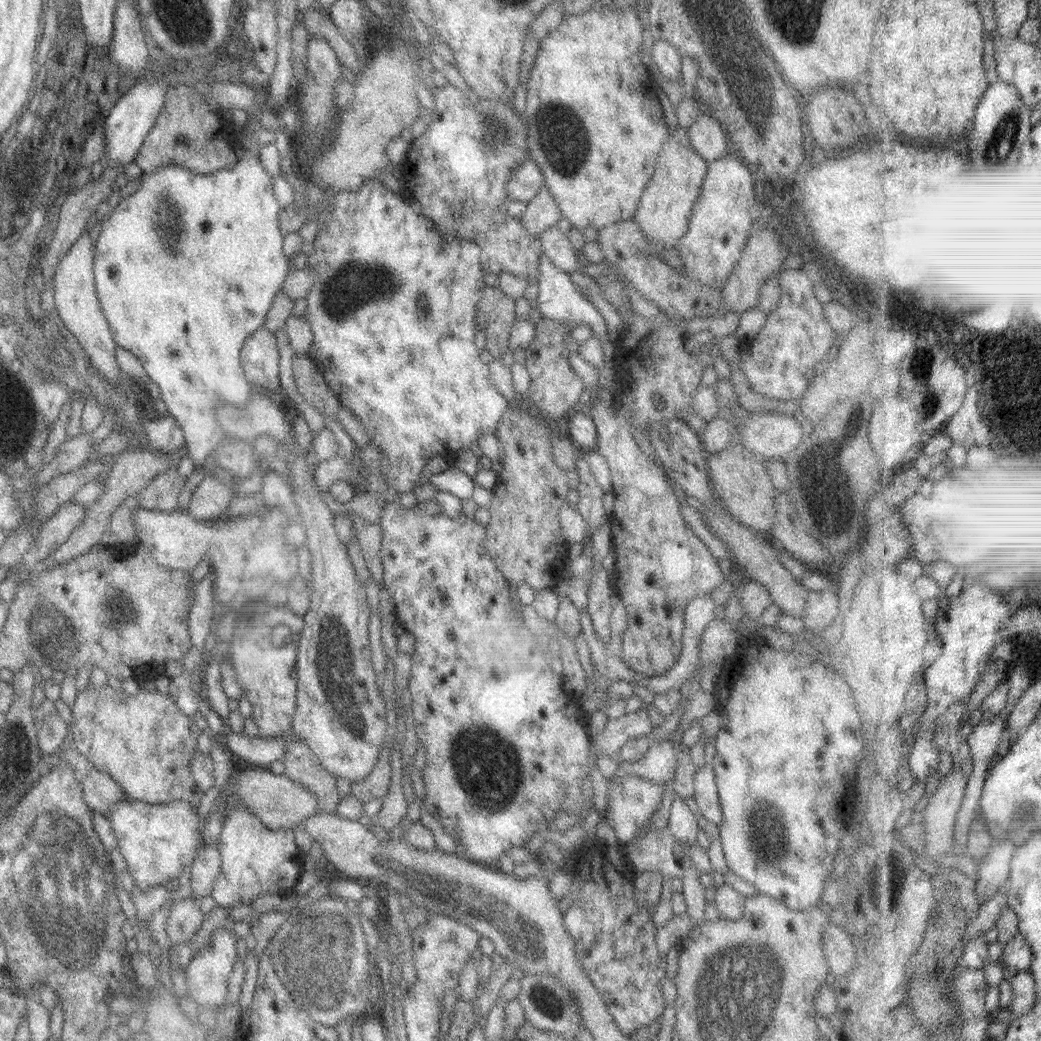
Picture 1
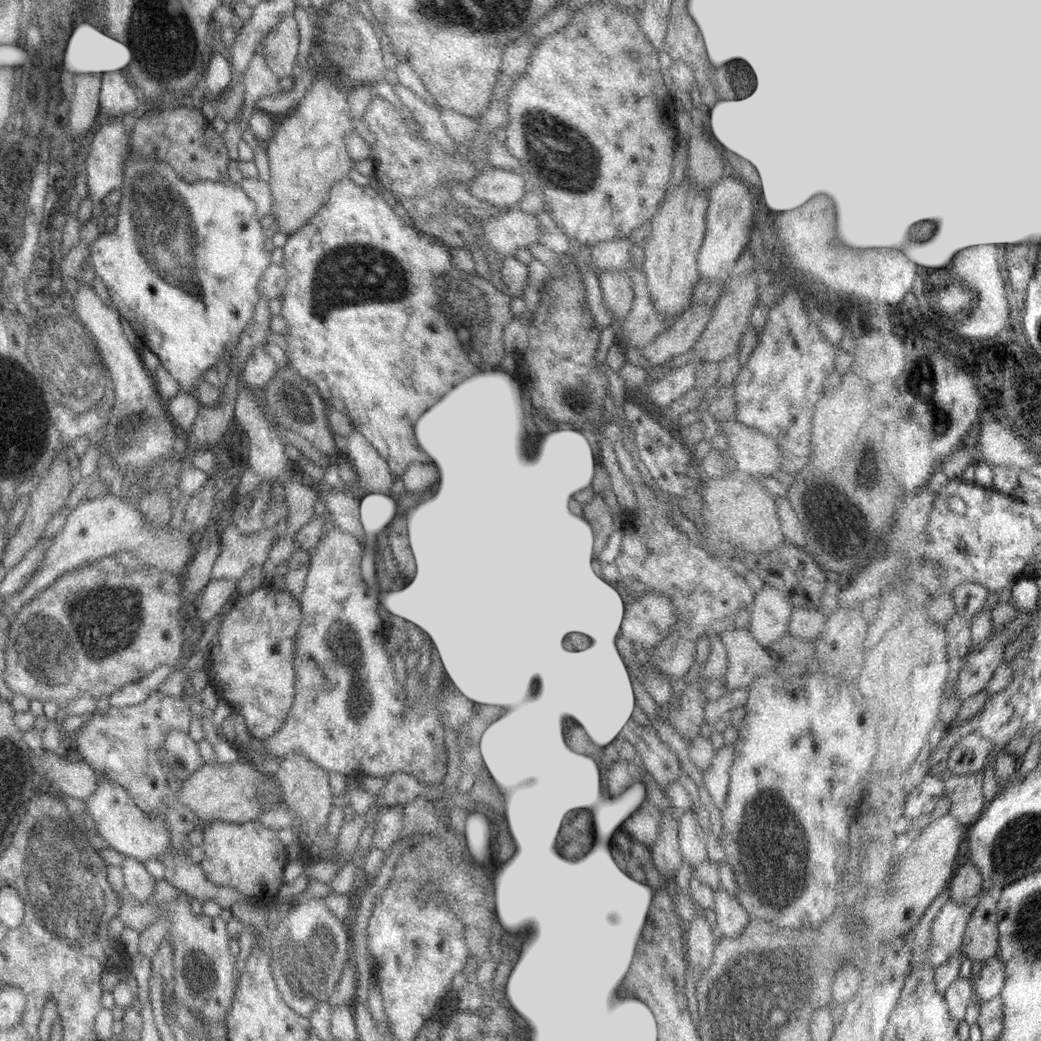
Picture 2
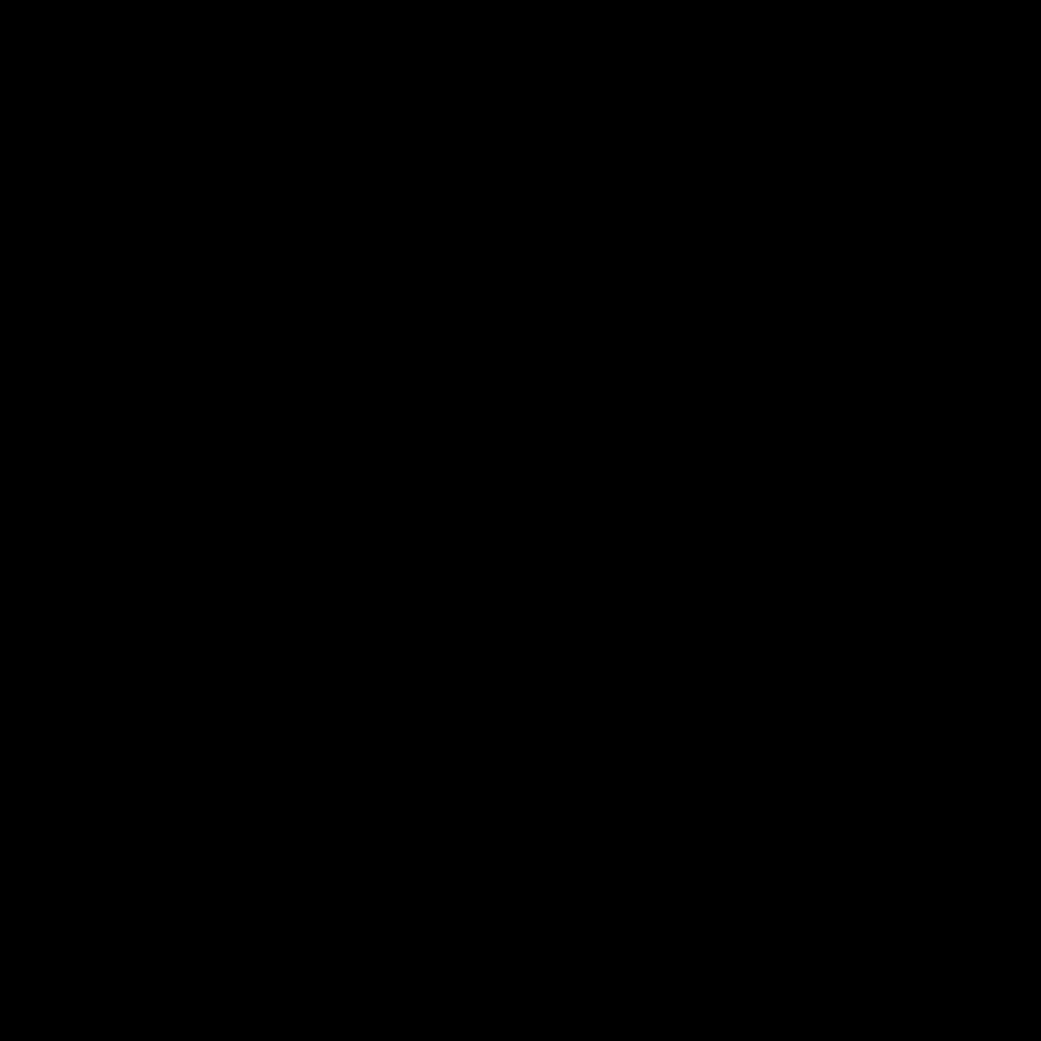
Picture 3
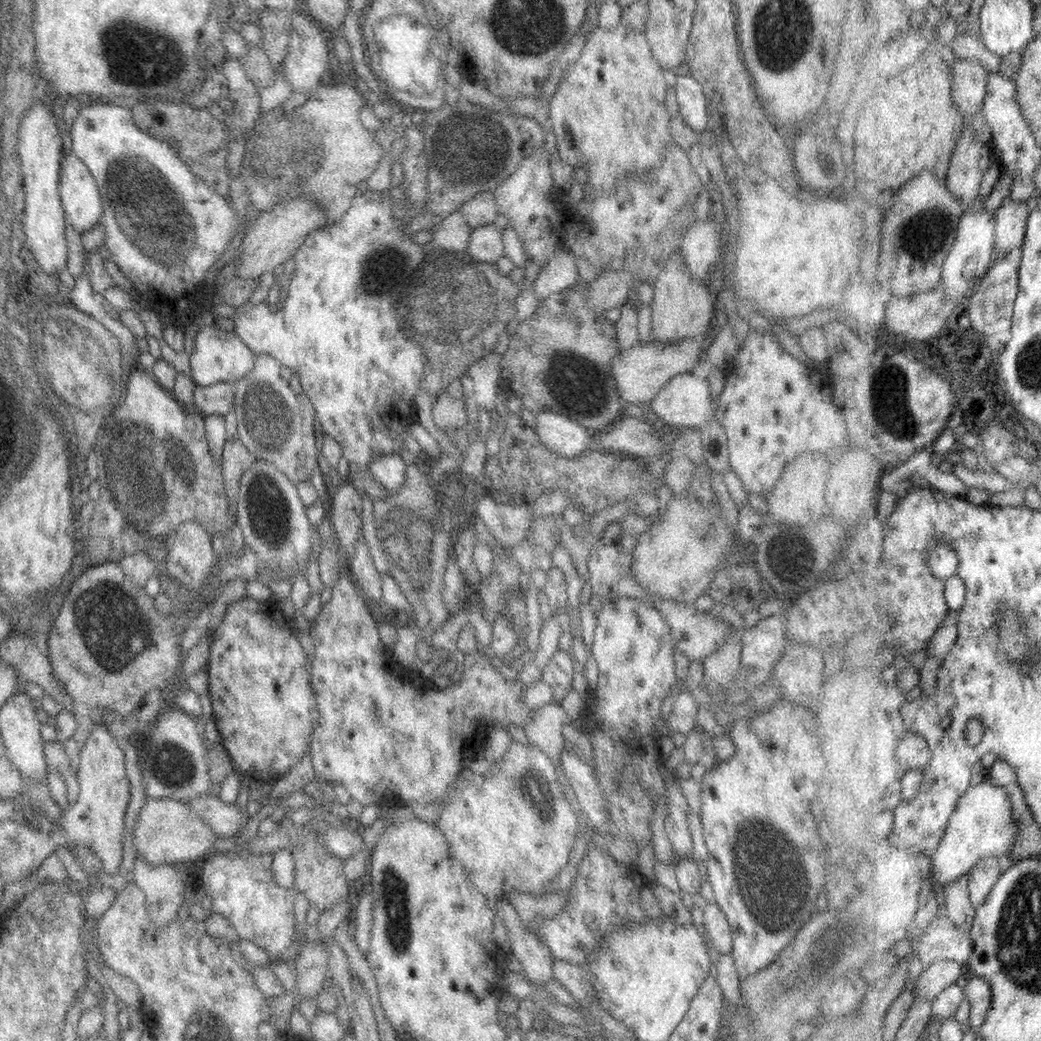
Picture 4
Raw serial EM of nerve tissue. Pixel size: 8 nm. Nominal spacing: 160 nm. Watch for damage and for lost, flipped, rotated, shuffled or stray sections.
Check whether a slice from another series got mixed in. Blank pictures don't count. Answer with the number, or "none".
none

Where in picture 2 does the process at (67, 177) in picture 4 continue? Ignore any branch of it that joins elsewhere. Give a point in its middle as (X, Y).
(110, 147)

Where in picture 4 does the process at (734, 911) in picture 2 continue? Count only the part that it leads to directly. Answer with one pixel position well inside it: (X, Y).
(718, 929)

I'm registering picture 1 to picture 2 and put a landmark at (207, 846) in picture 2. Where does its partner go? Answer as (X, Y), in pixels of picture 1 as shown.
(217, 856)

